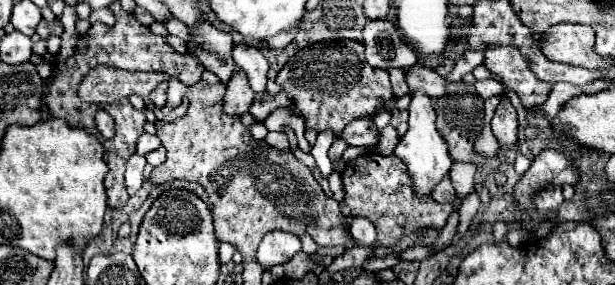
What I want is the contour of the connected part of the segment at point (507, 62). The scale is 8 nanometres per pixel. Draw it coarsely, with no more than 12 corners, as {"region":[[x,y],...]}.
{"region":[[490,45],[484,65],[524,107],[544,103],[552,83],[530,71],[518,47]]}

